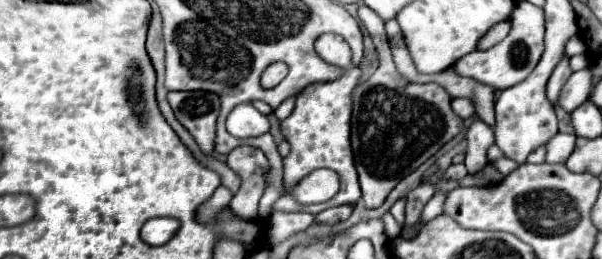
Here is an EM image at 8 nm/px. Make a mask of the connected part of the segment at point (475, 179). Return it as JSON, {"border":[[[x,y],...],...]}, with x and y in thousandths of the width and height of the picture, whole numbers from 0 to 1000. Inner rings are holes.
{"border":[[[809,629],[796,668],[789,676],[776,676],[772,691],[762,699],[762,714],[806,714],[806,707],[829,707],[836,691],[836,676],[819,645],[819,629]]]}

